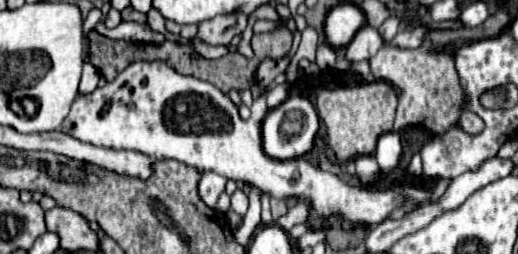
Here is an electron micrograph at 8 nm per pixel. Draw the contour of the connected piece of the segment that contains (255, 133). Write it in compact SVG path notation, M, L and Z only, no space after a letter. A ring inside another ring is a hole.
M140 60L126 66L114 82L96 88L92 94L76 96L70 114L62 122L62 132L94 146L136 150L156 160L174 158L198 172L214 170L234 182L248 182L272 198L298 198L322 218L342 216L350 222L378 224L406 204L402 192L362 188L312 166L304 158L278 162L266 156L260 138L266 112L266 96L260 96L252 104L252 116L242 120L236 104L214 84L178 74L162 60Z

